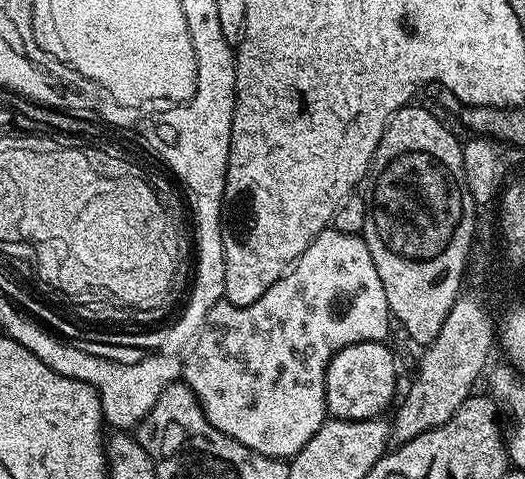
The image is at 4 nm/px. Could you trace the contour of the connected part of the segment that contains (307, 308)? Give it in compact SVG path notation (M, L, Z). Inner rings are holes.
M329 226L324 231L319 232L310 242L310 246L303 252L295 264L289 267L288 271L280 277L258 302L250 302L250 306L234 306L229 300L220 298L213 308L208 309L208 319L202 331L195 337L190 351L182 364L182 380L190 386L190 390L196 396L196 401L202 406L210 426L222 430L230 438L242 442L250 450L254 450L263 456L273 456L276 460L287 461L289 458L298 454L314 434L323 426L328 416L328 407L326 406L326 370L334 358L346 346L354 346L362 342L384 342L389 338L388 324L390 325L390 313L388 303L386 302L386 290L382 290L382 278L378 278L378 270L374 270L374 262L370 258L370 250L366 246L363 235L351 236L342 234L335 228Z

